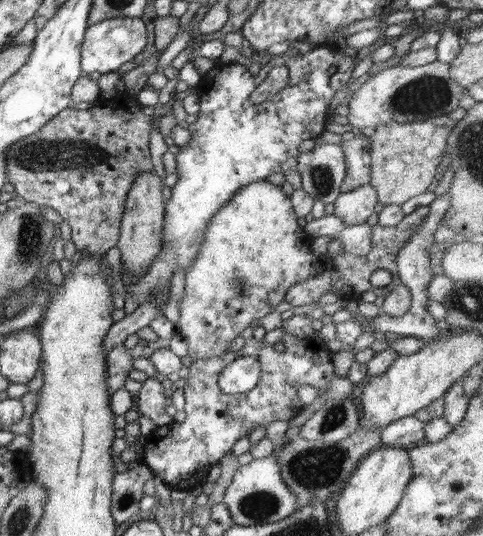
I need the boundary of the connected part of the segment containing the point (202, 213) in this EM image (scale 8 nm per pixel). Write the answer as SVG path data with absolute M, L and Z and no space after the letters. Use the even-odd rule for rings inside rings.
M324 44L313 46L312 50L302 55L292 49L285 54L273 55L257 75L251 75L240 64L218 64L201 77L195 89L200 99L197 120L193 124L185 124L191 139L175 154L179 176L164 207L163 250L143 277L131 277L124 266L121 269L127 292L137 297L139 303L153 296L157 288L165 286L167 299L161 303L159 313L165 315L164 309L171 294L170 278L177 267L186 270L191 266L203 242L205 228L215 213L245 184L267 180L273 172L296 169L297 148L303 141L317 139L326 131L329 105L335 93L349 83L360 59L358 52L350 56L341 50L343 45ZM276 66L289 68L287 86L262 103L252 104L249 95ZM331 66L335 66L337 72L328 77L326 72Z

